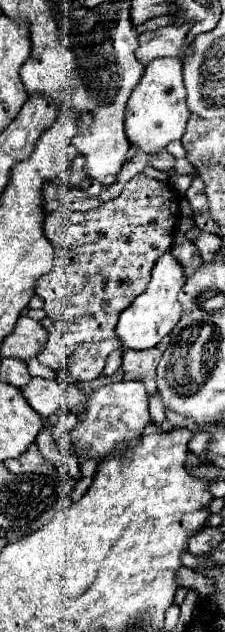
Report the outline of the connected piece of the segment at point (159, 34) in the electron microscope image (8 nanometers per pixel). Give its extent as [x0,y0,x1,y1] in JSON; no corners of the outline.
[138,23,192,65]

